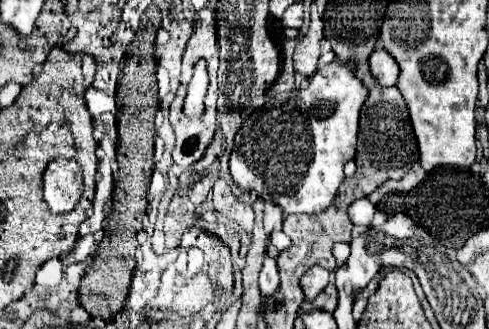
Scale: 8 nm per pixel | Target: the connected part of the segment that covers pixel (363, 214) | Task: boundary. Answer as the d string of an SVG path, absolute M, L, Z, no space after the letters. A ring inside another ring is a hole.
M359 199L349 205L349 217L353 221L353 235L361 235L369 229L375 215L375 205L369 199Z

